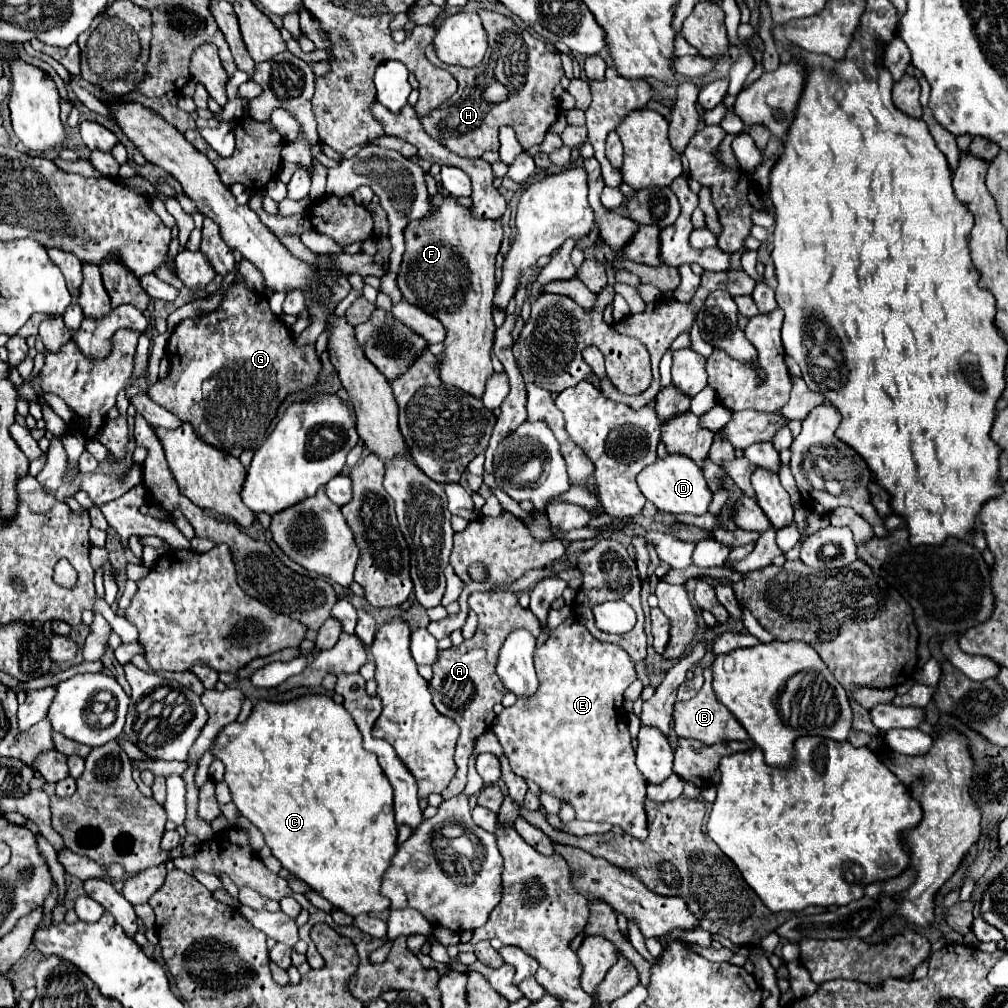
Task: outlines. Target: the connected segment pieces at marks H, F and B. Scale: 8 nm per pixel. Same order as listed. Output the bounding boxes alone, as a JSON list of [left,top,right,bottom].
[[420,11,564,157],[396,193,502,397],[674,665,748,745]]

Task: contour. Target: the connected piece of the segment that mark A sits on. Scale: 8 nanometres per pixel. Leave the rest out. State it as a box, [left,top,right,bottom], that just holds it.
[428,591,540,799]

